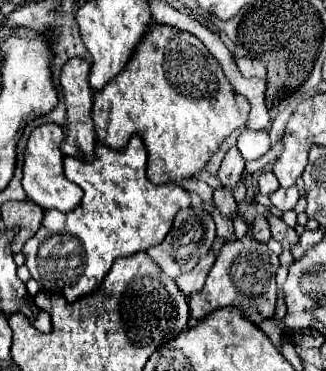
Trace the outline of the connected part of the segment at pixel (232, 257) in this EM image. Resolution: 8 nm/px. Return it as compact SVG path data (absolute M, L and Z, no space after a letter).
M248 235L238 241L232 239L226 241L216 257L214 267L208 273L204 289L190 295L190 313L196 319L202 319L220 307L238 307L246 315L246 319L250 319L256 325L260 325L266 319L274 319L276 311L274 277L278 267L280 267L278 255L274 255L264 243L258 243Z

